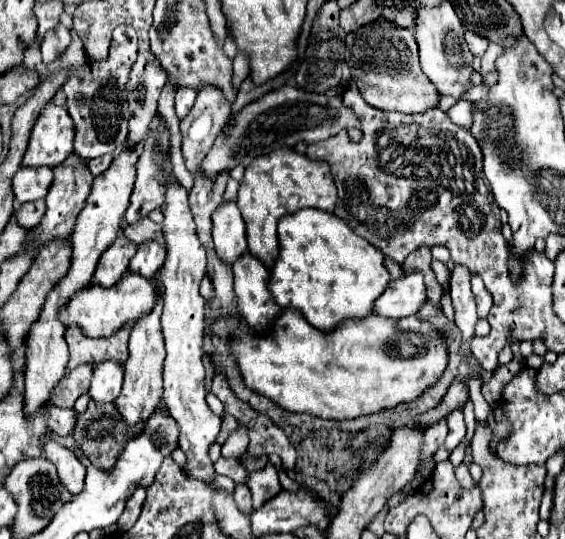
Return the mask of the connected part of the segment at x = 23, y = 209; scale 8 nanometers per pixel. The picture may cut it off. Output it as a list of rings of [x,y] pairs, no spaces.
[[[36,200],[36,202],[26,202],[20,206],[20,210],[16,212],[18,224],[22,228],[34,228],[38,224],[38,220],[42,220],[46,212],[46,202],[44,200]]]

